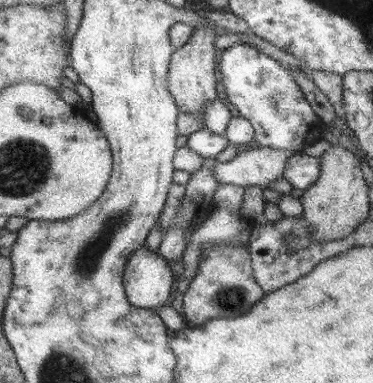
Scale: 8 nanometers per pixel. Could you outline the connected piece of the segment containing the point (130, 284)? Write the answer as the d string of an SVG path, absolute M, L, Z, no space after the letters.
M144 245L128 256L125 266L123 286L132 305L156 310L168 303L174 278L166 258Z

